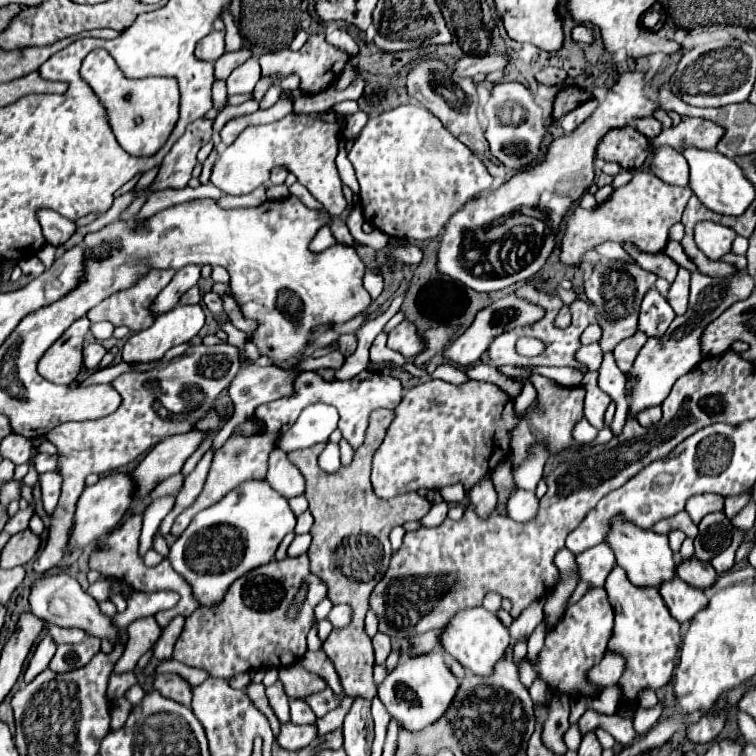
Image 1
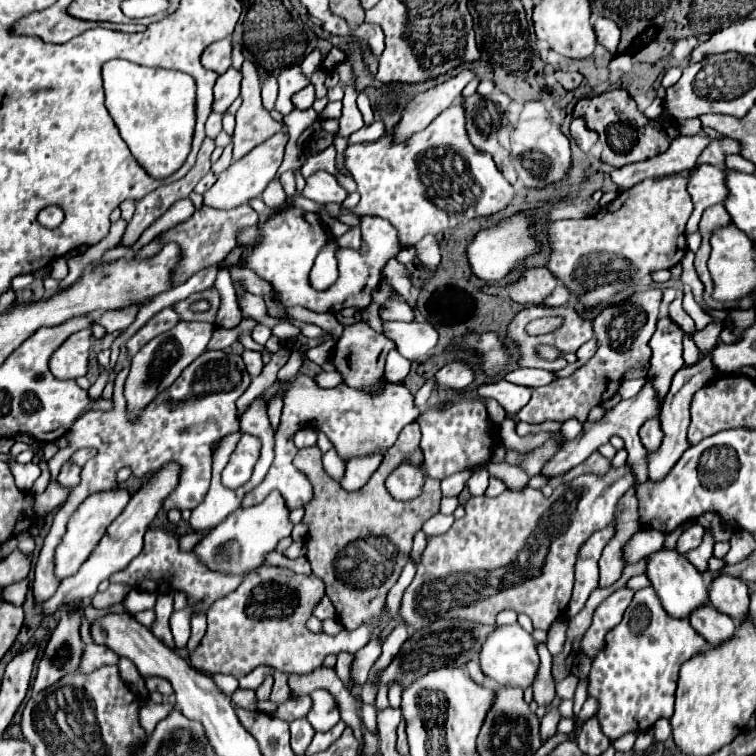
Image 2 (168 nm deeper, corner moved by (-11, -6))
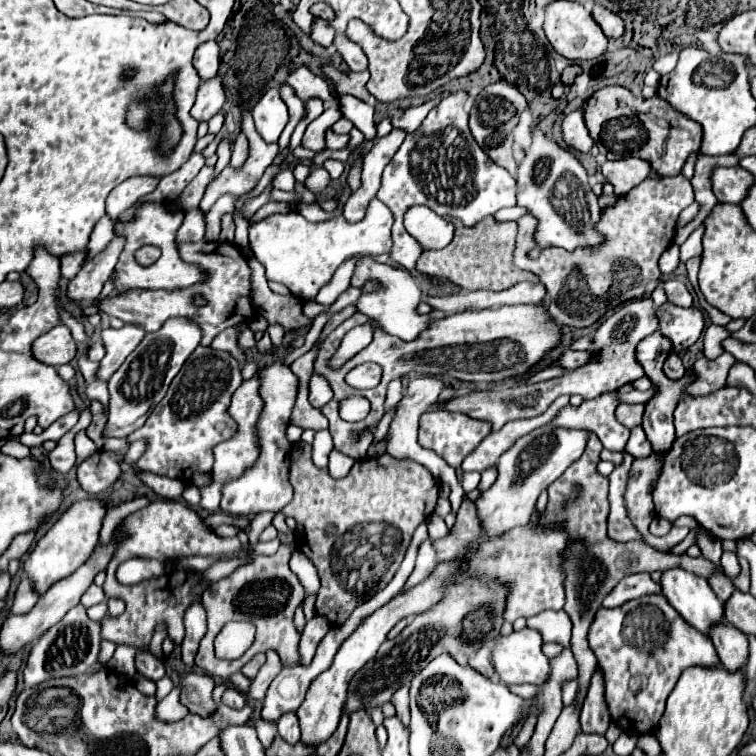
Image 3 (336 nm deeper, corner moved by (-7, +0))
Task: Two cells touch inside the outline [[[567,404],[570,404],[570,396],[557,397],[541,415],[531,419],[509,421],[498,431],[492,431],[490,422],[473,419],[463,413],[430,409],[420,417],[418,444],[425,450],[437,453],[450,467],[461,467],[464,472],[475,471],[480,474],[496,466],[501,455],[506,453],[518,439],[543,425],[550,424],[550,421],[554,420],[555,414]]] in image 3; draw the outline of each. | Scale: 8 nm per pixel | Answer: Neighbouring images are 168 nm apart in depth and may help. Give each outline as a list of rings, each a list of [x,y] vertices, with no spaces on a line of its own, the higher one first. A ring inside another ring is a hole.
[[[570,396],[557,397],[541,415],[531,419],[509,421],[498,431],[492,431],[490,436],[465,457],[463,464],[460,465],[462,471],[475,471],[480,474],[496,466],[501,455],[506,453],[518,439],[543,425],[550,424],[555,414],[567,404],[570,404]]]
[[[427,410],[419,420],[418,429],[418,444],[425,450],[431,450],[450,467],[457,468],[463,464],[467,455],[476,449],[479,444],[490,436],[492,433],[492,426],[490,422],[484,420],[473,419],[463,413],[447,411],[447,410]]]

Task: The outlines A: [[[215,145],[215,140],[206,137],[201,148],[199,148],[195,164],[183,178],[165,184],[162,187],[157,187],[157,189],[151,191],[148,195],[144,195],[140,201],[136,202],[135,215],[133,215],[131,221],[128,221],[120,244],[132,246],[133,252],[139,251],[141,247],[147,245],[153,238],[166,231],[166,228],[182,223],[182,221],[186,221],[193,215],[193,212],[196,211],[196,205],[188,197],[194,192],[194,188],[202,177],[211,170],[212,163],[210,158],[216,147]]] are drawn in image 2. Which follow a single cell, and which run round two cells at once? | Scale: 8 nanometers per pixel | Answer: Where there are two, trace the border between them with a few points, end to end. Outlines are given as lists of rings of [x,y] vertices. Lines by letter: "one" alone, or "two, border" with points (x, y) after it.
A: two, border (187, 198), (176, 201), (134, 241), (132, 246)

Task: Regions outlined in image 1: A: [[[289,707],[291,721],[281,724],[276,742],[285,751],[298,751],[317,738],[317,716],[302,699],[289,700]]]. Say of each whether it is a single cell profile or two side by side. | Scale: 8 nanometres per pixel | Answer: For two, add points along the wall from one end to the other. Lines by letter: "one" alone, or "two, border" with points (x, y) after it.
A: two, border (291, 719), (296, 724), (314, 724)

